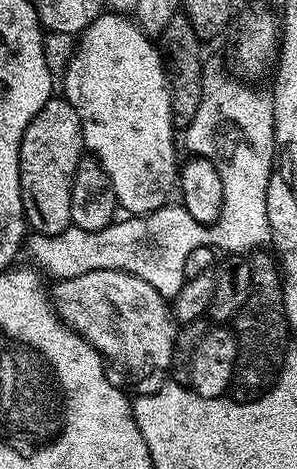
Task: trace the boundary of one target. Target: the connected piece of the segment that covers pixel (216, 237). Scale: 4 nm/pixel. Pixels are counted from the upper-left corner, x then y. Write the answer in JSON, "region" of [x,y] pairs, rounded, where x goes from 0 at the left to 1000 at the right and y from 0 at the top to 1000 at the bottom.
{"region":[[[704,132],[690,141],[680,224],[667,224],[653,258],[640,258],[616,273],[620,305],[646,320],[636,324],[650,333],[707,341],[734,360],[734,377],[747,377],[747,454],[734,471],[670,475],[653,471],[653,463],[640,463],[640,454],[626,454],[613,437],[556,437],[481,463],[394,465],[357,488],[330,495],[236,482],[192,501],[98,499],[88,510],[88,535],[108,542],[104,559],[165,597],[276,591],[276,582],[316,582],[330,574],[384,574],[478,591],[492,608],[519,608],[519,616],[532,616],[545,635],[576,642],[620,606],[626,548],[640,542],[640,531],[771,527],[764,533],[778,542],[822,544],[886,529],[912,512],[916,490],[902,484],[896,463],[896,403],[916,375],[916,352],[929,345],[916,207],[912,200],[889,196],[886,203],[882,196],[859,194],[848,188],[859,183],[785,164],[764,149],[754,151],[741,151],[727,134]]]}

